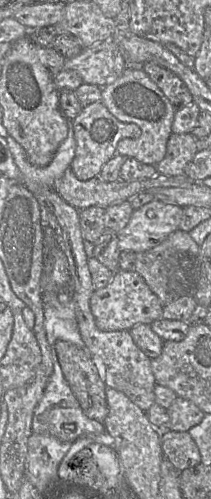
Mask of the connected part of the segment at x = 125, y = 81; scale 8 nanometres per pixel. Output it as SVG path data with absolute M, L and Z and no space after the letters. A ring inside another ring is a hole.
M129 66L122 75L102 88L102 102L121 122L134 123L141 129L141 136L136 139L124 138L117 144L117 154L155 166L166 155L167 142L172 132L175 108L143 71L141 66Z

